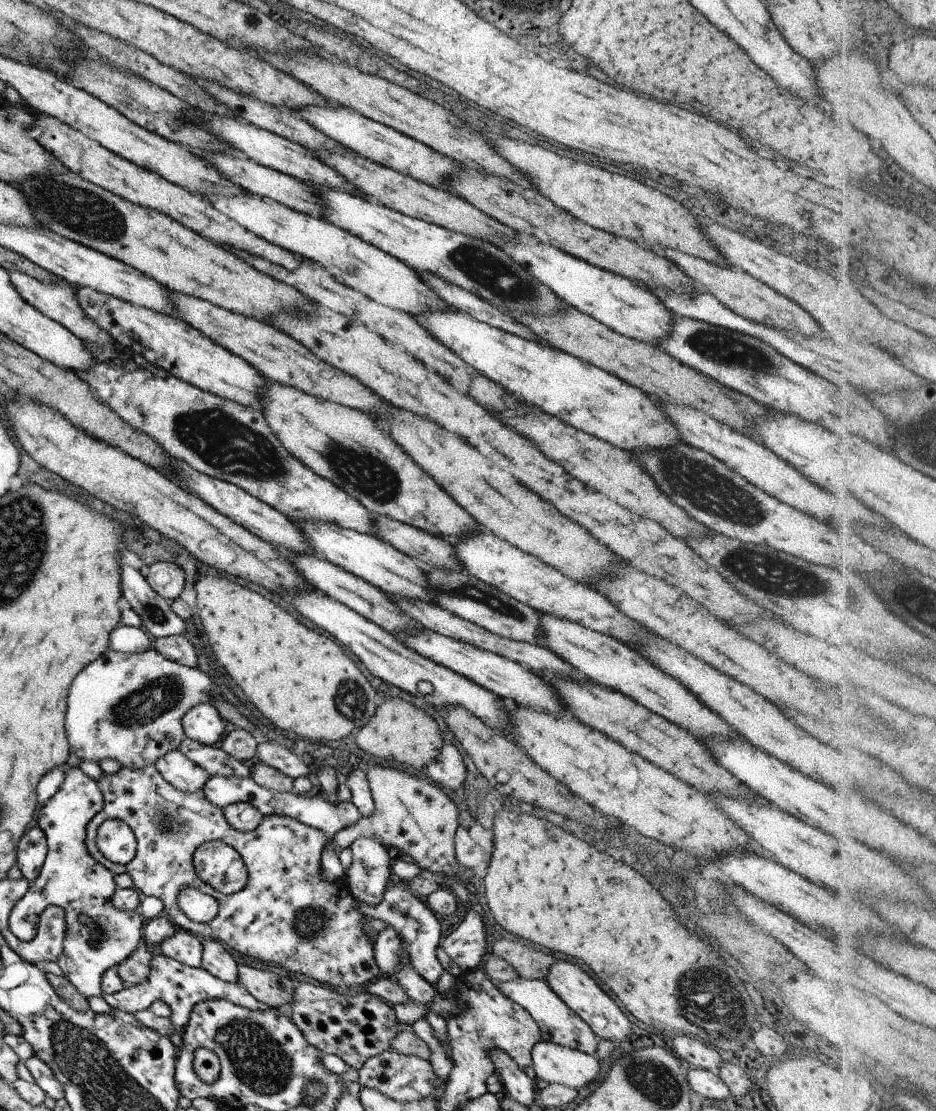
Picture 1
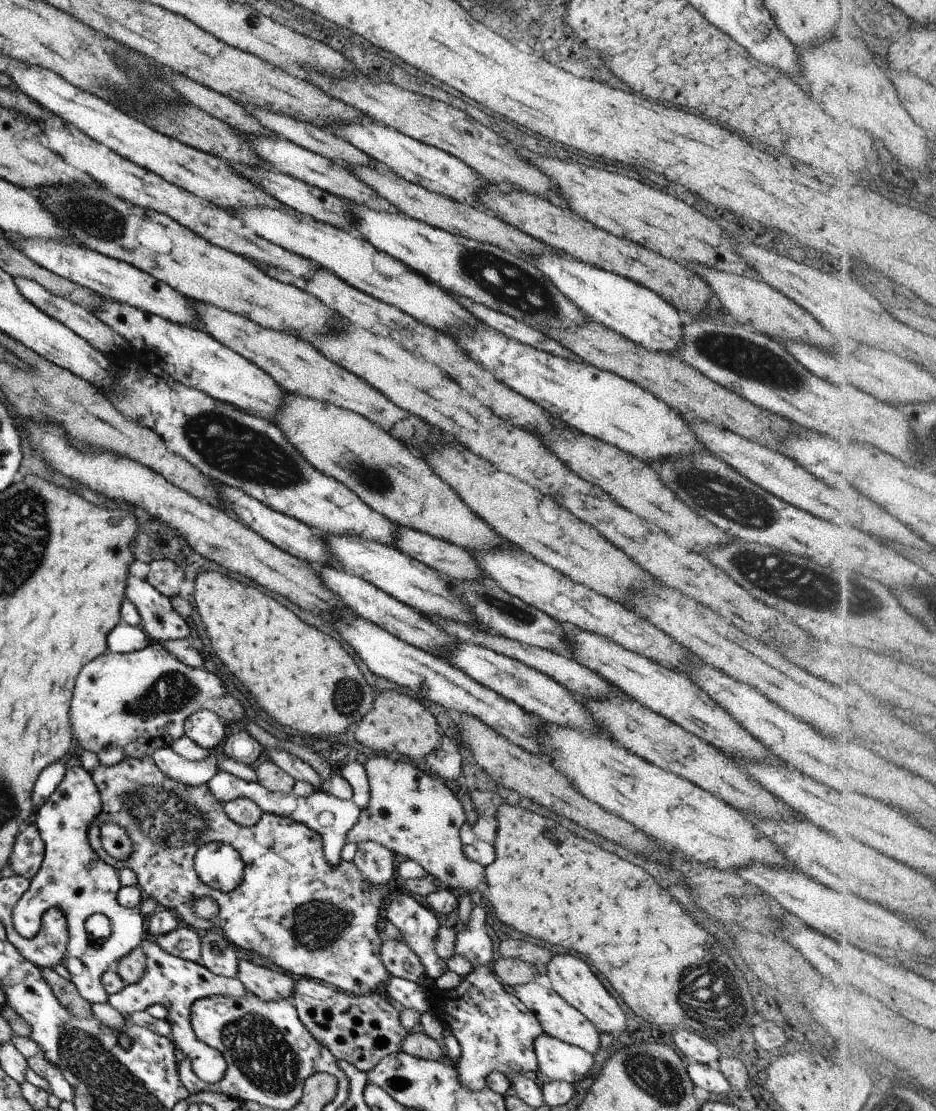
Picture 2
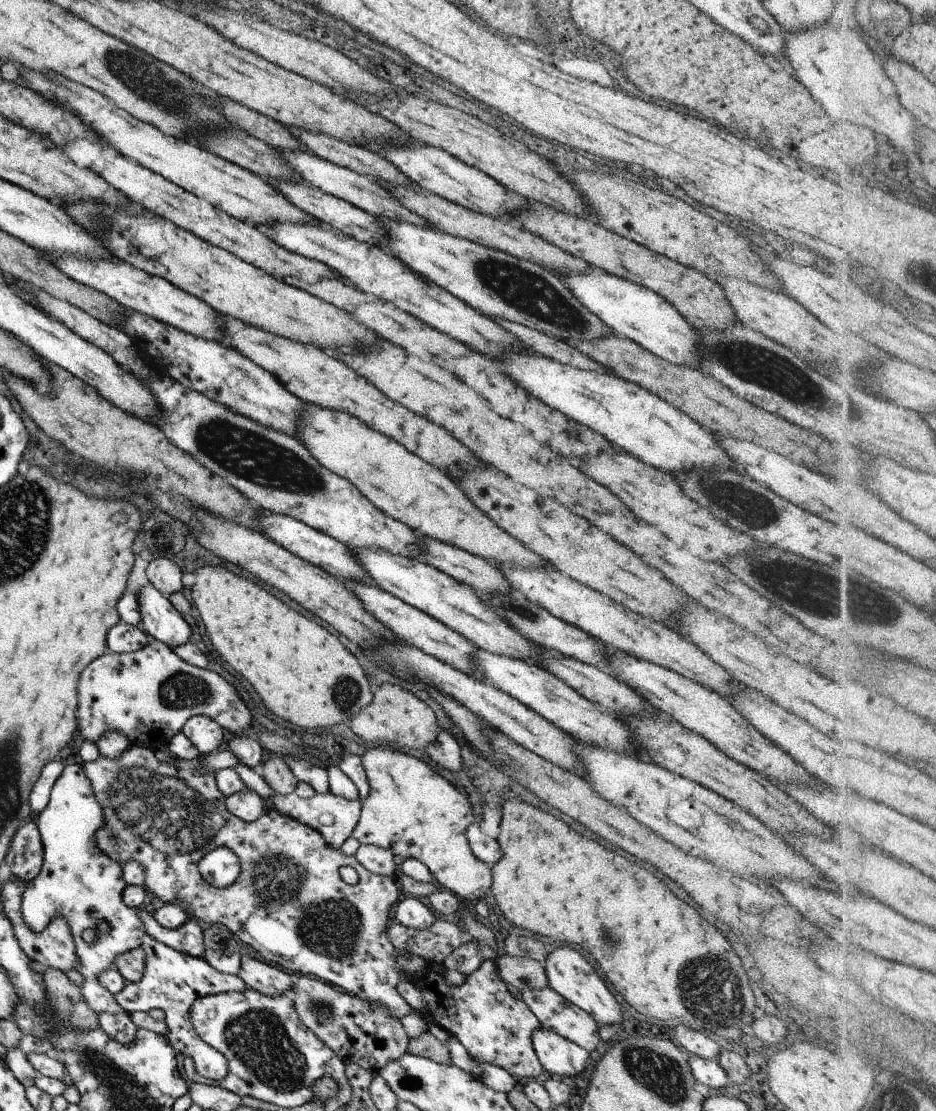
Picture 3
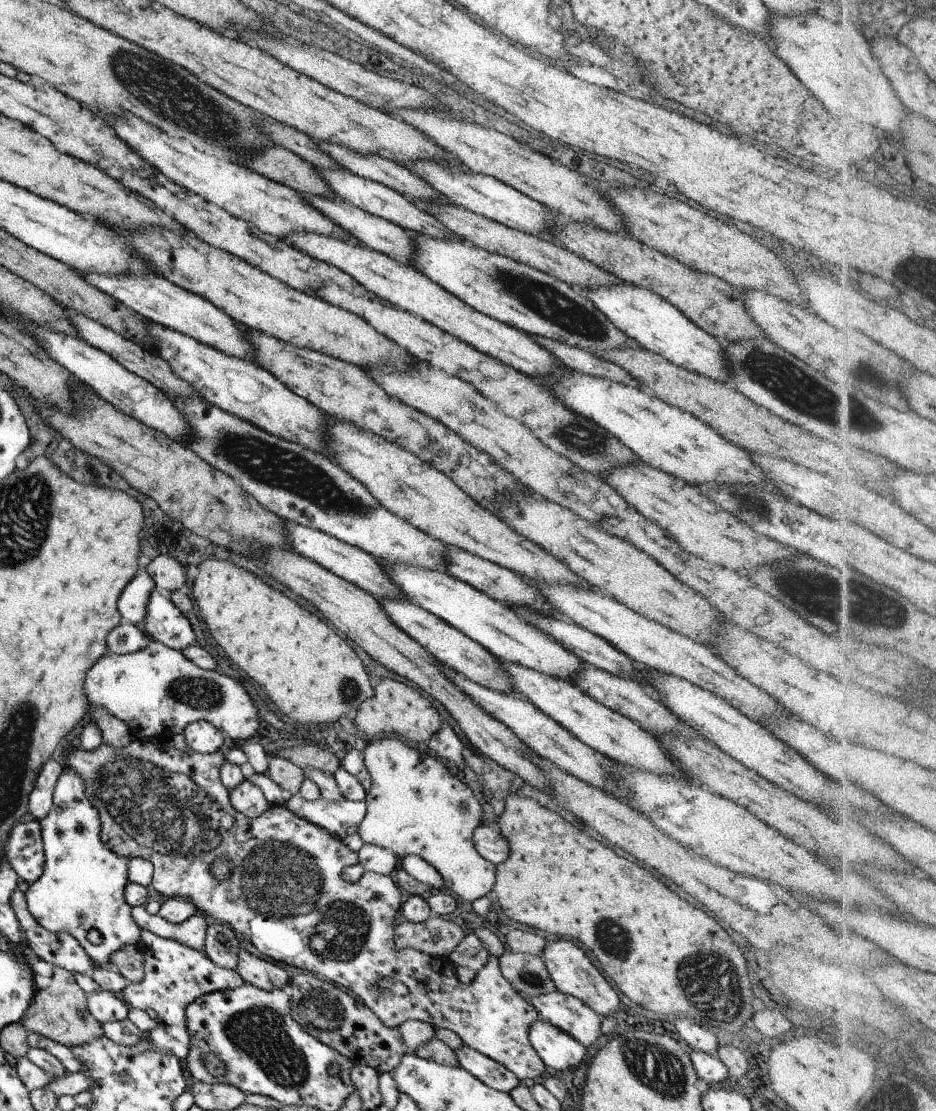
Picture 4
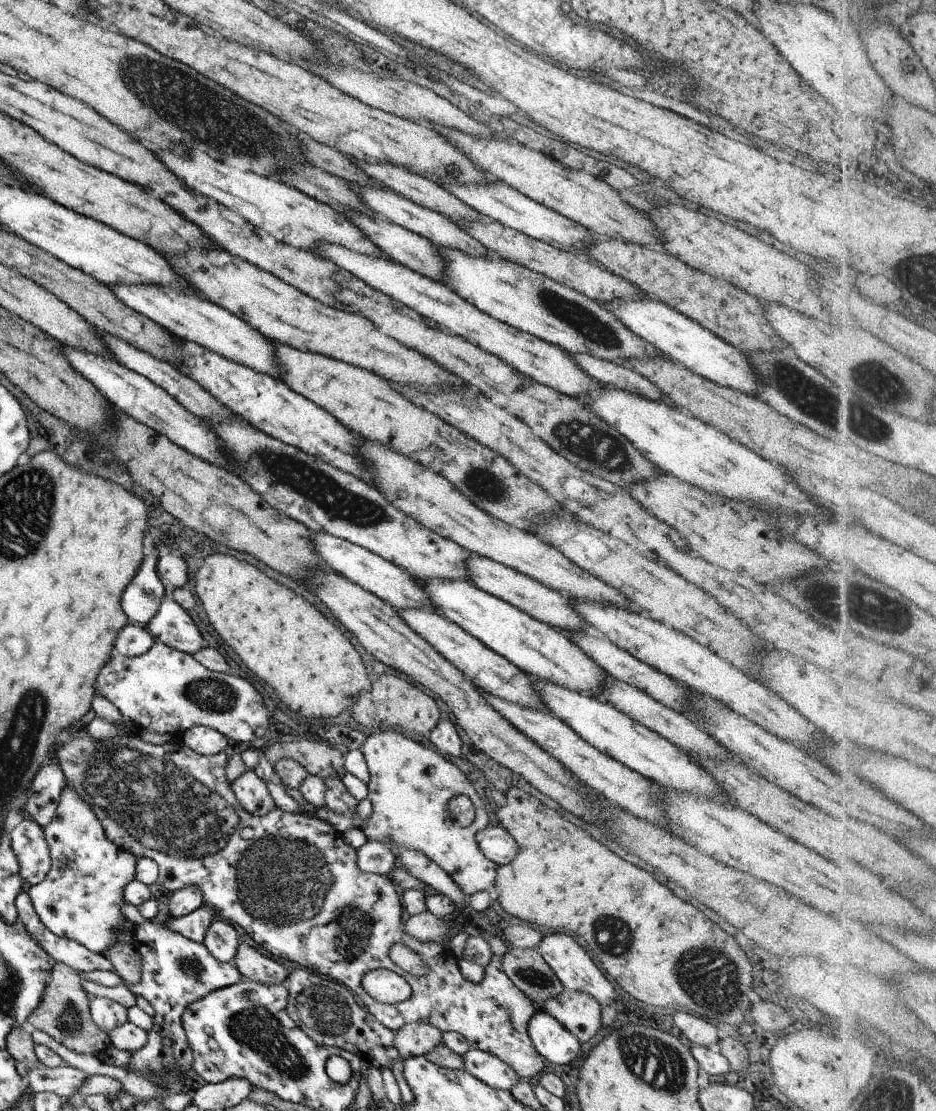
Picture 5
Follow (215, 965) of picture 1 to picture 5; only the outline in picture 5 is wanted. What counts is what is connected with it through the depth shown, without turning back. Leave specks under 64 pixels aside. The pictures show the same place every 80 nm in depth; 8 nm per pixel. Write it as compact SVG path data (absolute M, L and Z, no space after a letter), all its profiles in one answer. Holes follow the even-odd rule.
M214 918L209 924L202 944L217 962L231 963L240 943L239 930L227 921Z

